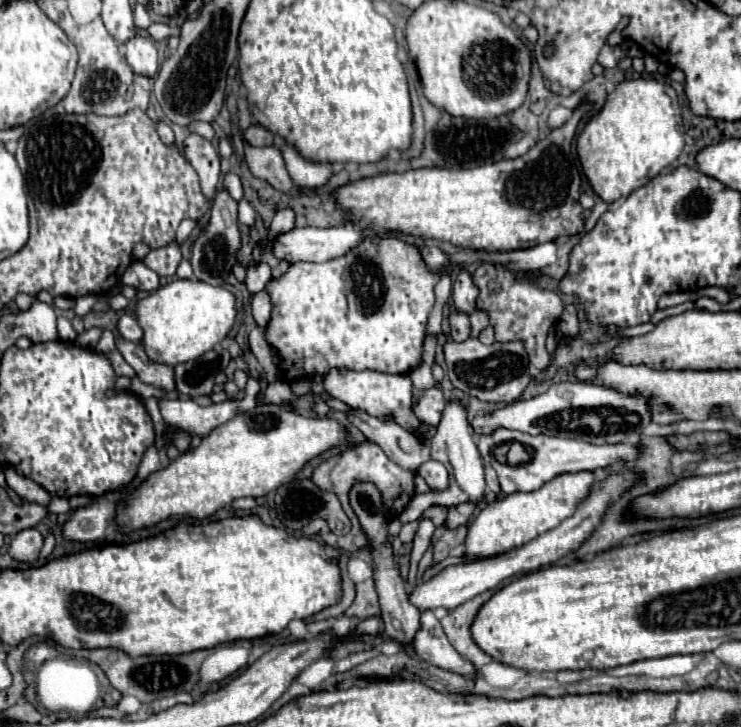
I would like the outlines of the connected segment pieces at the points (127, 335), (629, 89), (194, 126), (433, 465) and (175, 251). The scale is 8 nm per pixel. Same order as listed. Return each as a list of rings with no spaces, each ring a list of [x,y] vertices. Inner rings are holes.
[[[127,314],[119,318],[119,322],[117,322],[117,332],[119,332],[121,338],[131,340],[131,342],[139,342],[141,336],[143,336],[137,320],[135,320],[133,316],[127,316]]]
[[[643,78],[621,82],[615,88],[615,92],[607,96],[603,110],[597,116],[593,116],[591,122],[587,122],[577,140],[577,154],[581,160],[581,168],[593,192],[603,202],[615,202],[621,196],[627,196],[633,190],[645,186],[663,168],[671,166],[681,154],[681,150],[683,150],[683,124],[675,90],[657,80],[643,80]]]
[[[191,122],[187,128],[189,128],[191,132],[195,132],[195,134],[199,134],[199,136],[207,138],[207,140],[211,140],[211,138],[215,136],[211,124],[207,124],[207,122]]]
[[[427,460],[425,464],[421,464],[419,476],[423,476],[423,480],[431,490],[445,490],[449,486],[447,468],[437,460]]]
[[[173,242],[171,246],[163,246],[163,248],[157,248],[157,250],[151,250],[143,264],[151,270],[155,270],[159,276],[175,276],[175,270],[181,262],[181,248],[177,242]]]

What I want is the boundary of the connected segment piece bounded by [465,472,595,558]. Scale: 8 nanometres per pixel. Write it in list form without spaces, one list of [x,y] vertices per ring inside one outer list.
[[[595,472],[559,474],[557,478],[553,478],[553,482],[545,482],[545,486],[533,492],[513,492],[509,496],[497,498],[495,502],[487,504],[469,524],[465,554],[467,556],[471,554],[473,558],[487,558],[527,544],[539,534],[559,526],[561,520],[569,518],[577,508],[577,502],[581,502],[581,498],[589,494],[593,482],[595,482]]]

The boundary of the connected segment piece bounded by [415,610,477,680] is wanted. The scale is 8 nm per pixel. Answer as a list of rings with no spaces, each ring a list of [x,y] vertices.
[[[431,610],[421,614],[421,628],[415,636],[415,652],[417,652],[417,658],[437,668],[461,674],[463,678],[469,678],[469,680],[477,678],[477,668],[473,666],[473,662],[457,654],[457,650],[449,644],[439,620]]]

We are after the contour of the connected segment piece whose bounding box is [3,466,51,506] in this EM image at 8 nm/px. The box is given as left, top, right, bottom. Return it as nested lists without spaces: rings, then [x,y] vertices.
[[[5,466],[3,468],[3,474],[5,474],[5,480],[7,480],[7,486],[11,490],[15,490],[23,500],[29,500],[29,502],[41,502],[41,504],[49,504],[51,496],[47,494],[47,490],[43,486],[39,486],[37,482],[17,474],[17,470],[13,470],[13,466]]]

